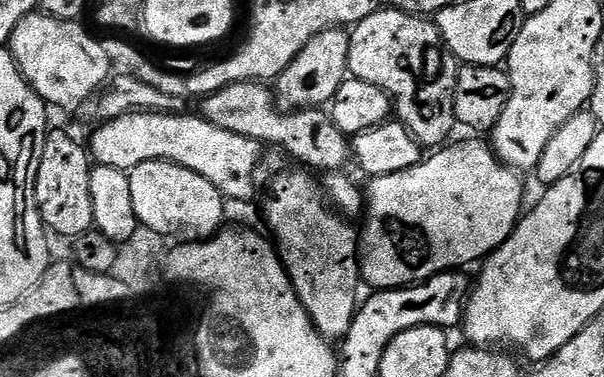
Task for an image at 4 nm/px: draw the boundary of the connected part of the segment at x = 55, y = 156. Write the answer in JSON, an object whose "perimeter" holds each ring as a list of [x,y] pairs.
{"perimeter":[[[48,130],[43,156],[35,173],[35,204],[48,232],[78,237],[95,226],[90,175],[93,160],[88,148],[83,147],[67,131]]]}

